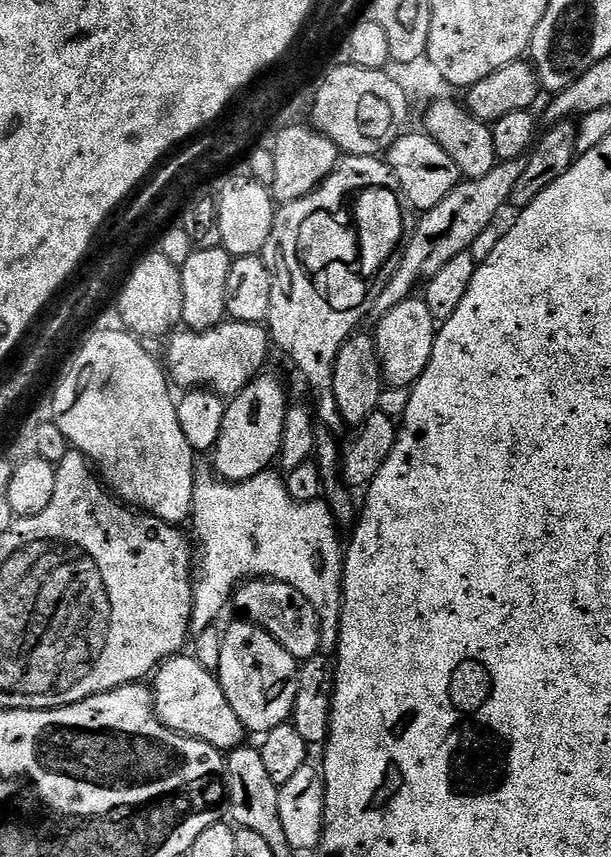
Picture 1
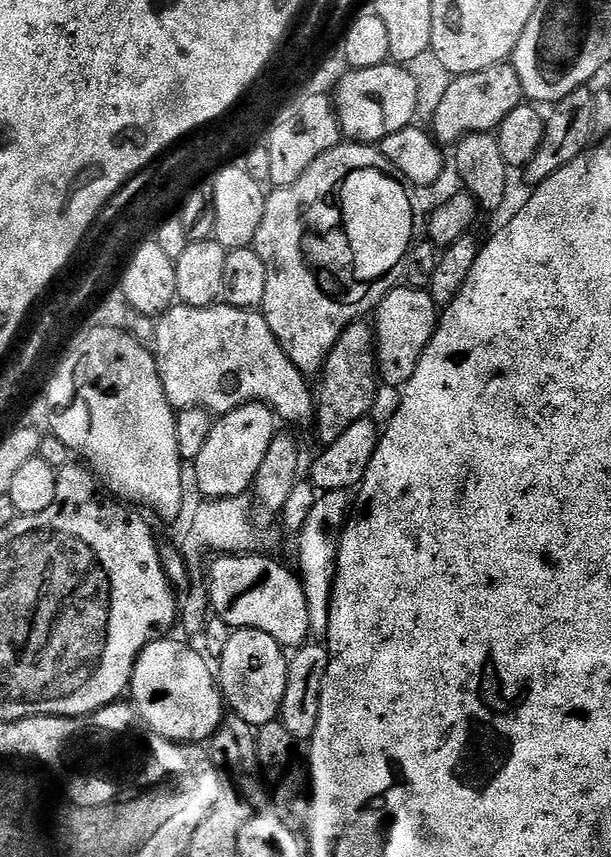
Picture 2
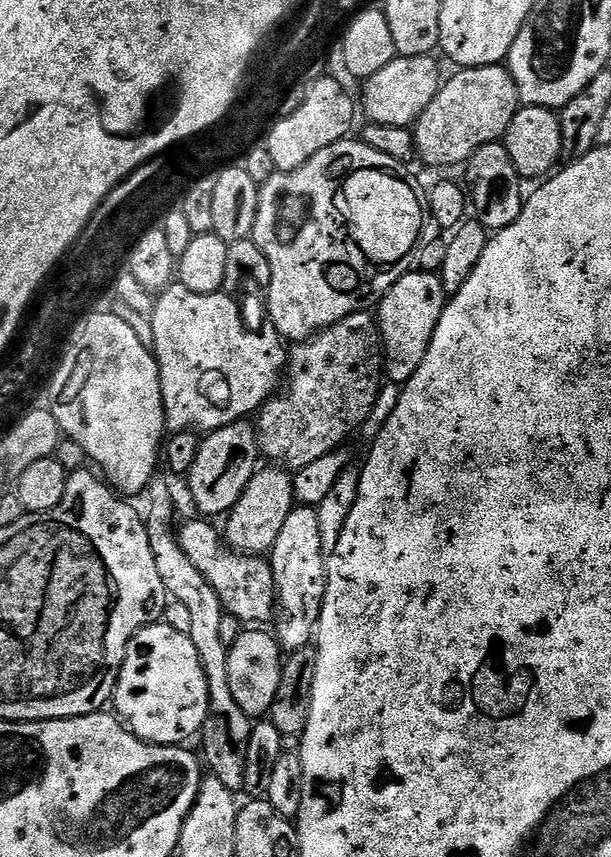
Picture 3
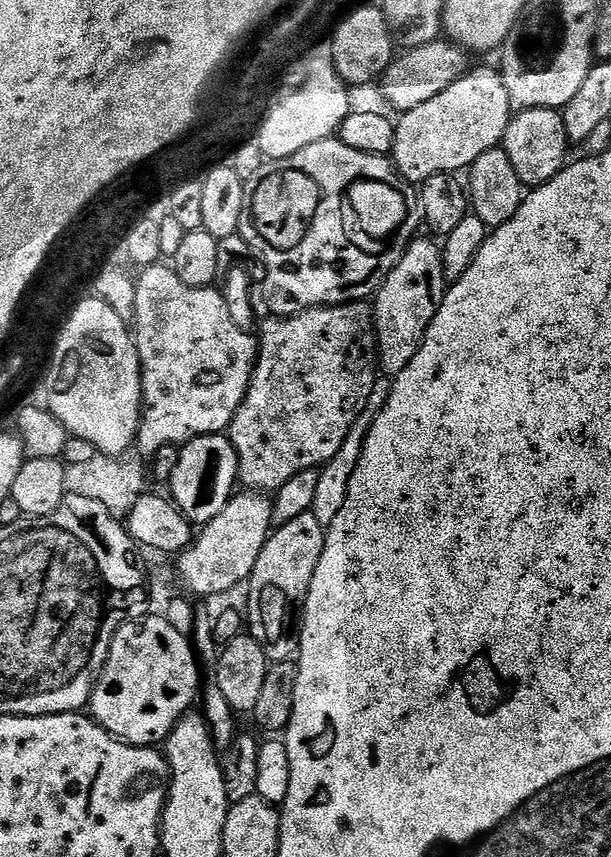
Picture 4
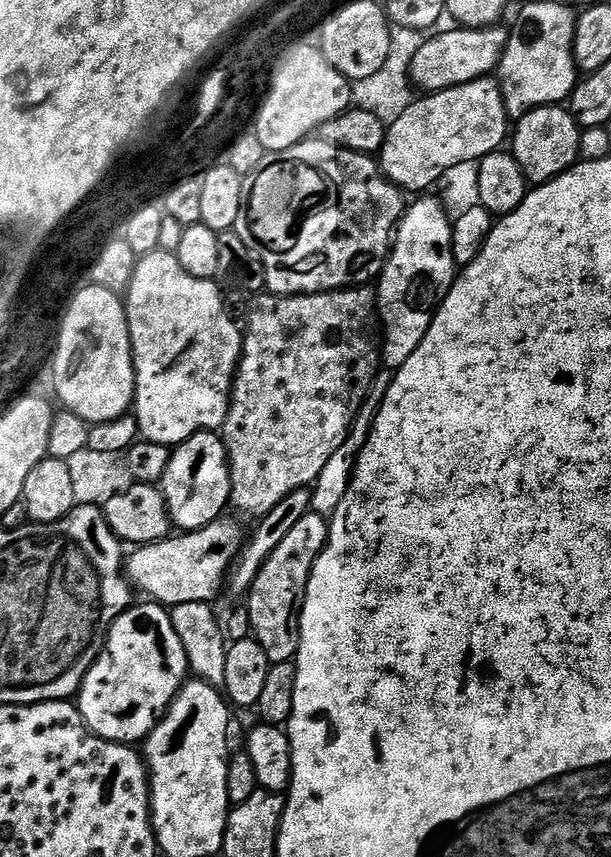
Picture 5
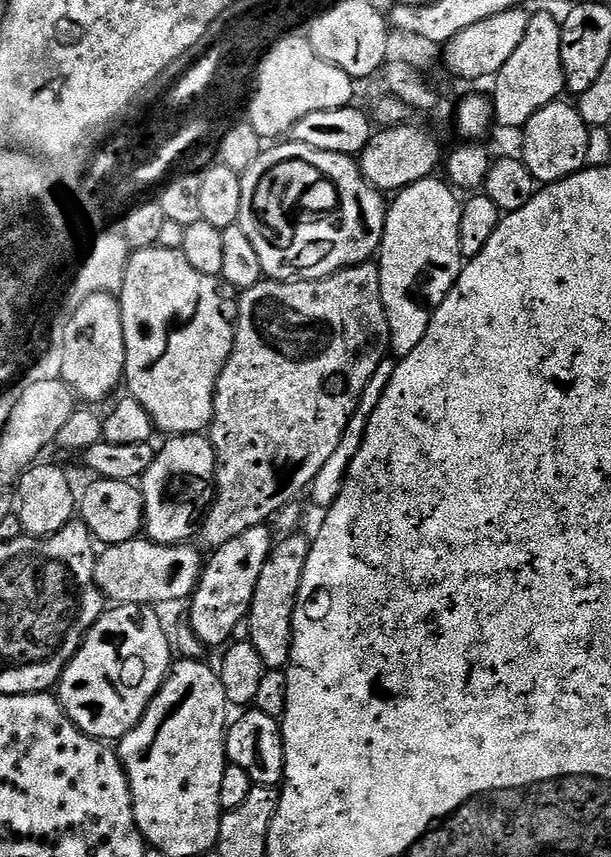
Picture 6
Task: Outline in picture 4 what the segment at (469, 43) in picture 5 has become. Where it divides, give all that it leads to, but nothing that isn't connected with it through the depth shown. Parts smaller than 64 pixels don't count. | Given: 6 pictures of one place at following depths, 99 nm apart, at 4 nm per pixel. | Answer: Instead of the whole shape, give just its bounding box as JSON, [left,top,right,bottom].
[382,38,469,114]

